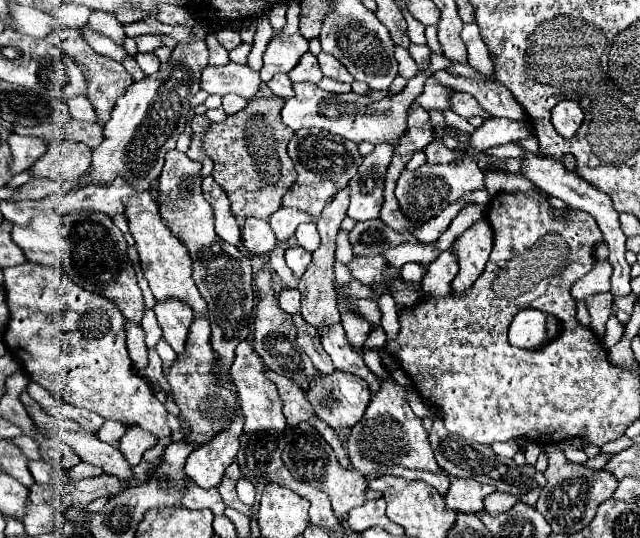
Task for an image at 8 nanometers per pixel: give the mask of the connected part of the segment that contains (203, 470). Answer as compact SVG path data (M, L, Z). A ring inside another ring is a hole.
M237 406L229 426L223 428L213 440L195 448L185 464L185 474L201 488L215 488L221 484L221 478L227 466L235 460L239 450L239 436L243 432L243 416Z

